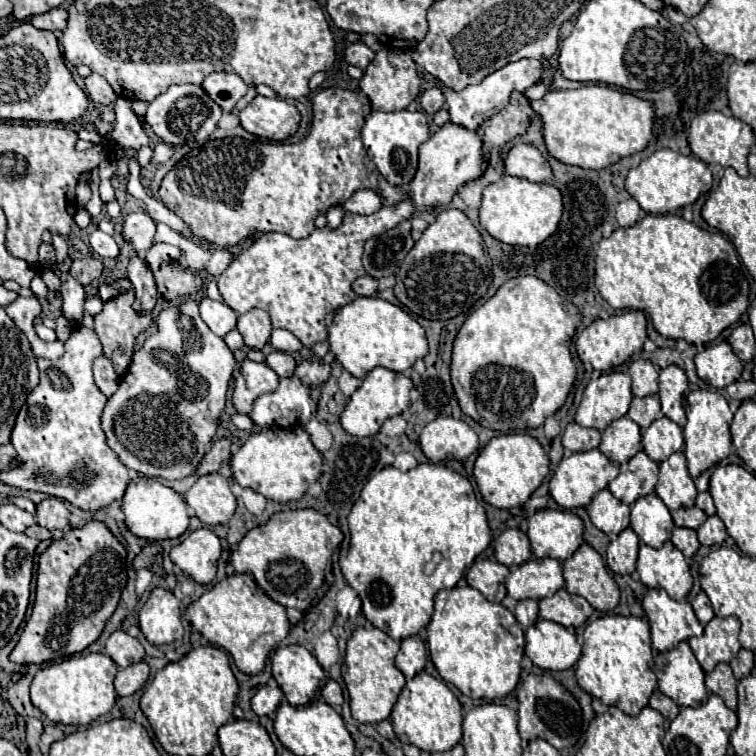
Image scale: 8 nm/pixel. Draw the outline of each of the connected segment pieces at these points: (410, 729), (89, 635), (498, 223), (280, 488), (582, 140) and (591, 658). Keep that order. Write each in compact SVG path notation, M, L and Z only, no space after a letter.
M424 670L406 682L392 710L390 722L400 742L404 742L404 734L406 734L410 744L430 754L450 750L462 740L462 706L458 698L442 680L426 674Z
M90 520L80 528L64 532L64 538L54 540L40 554L36 574L32 616L10 654L10 660L16 664L44 664L66 658L82 652L102 634L128 582L126 548L104 522Z
M502 176L498 182L492 182L482 192L480 206L480 224L500 242L512 246L536 246L544 242L556 228L562 218L562 194L552 184L538 184L518 176Z
M302 426L270 428L254 432L232 456L232 478L246 488L252 488L268 500L286 502L304 496L308 486L322 474L322 454L314 448L310 434Z
M584 84L576 90L548 90L544 98L532 100L532 108L542 116L548 152L566 164L600 170L624 156L646 148L652 138L656 106L628 90L606 84Z
M602 616L586 626L582 656L576 662L578 686L608 706L616 706L628 716L638 716L656 688L655 664L650 648L650 626L646 618Z

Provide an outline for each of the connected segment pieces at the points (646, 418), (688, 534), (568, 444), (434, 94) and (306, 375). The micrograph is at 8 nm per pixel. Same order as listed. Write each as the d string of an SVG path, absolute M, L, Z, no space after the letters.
M646 396L646 398L634 398L628 410L628 416L644 430L648 428L658 416L660 416L660 400L658 396Z
M674 528L670 540L672 540L672 544L674 544L686 558L690 558L690 556L700 548L700 542L698 542L696 532L690 530L690 528Z
M570 422L562 434L562 444L570 452L592 450L592 448L598 448L600 444L600 432L596 428L582 428L576 422Z
M430 88L430 90L424 90L424 94L420 96L420 104L424 108L424 112L428 114L436 114L442 104L444 104L444 94L440 88Z
M302 360L302 362L298 362L298 366L296 366L296 372L294 372L306 386L322 386L328 378L330 378L330 374L332 374L332 368L330 368L330 364L326 364L326 362L322 362L322 360Z

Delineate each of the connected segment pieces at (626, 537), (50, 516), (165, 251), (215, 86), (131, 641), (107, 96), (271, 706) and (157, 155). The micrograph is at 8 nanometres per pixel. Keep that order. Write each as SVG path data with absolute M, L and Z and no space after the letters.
M632 528L620 532L606 550L606 562L616 574L632 574L636 570L638 556L638 536Z
M44 498L36 506L36 522L48 530L66 530L70 512L60 498Z
M156 242L156 244L148 250L148 254L146 254L146 264L148 264L152 270L156 270L162 262L180 260L180 256L182 256L182 252L180 252L176 246Z
M214 72L208 74L202 82L202 88L222 106L224 112L230 112L234 104L248 92L248 84L238 76L238 74L228 74L228 72Z
M124 630L112 632L112 636L106 640L104 652L118 664L118 666L128 666L134 662L140 662L144 658L144 648L142 644L130 636Z
M90 74L84 82L86 82L86 90L88 90L88 94L90 94L90 98L94 102L98 102L98 104L112 104L116 100L116 94L114 94L112 86L100 74Z
M270 678L268 684L266 684L264 688L260 688L260 690L252 696L250 704L252 704L252 710L254 710L258 716L270 716L272 712L276 712L278 704L282 702L282 698L284 698L284 694L282 694L280 686L276 684L274 678Z
M158 142L156 148L154 148L152 164L164 164L164 162L168 162L168 160L172 158L172 154L174 154L174 148L172 148L170 144L166 144L166 142Z

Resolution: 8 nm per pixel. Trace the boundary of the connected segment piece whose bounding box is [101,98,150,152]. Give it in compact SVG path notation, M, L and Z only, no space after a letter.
M118 98L114 102L114 112L116 112L114 130L104 136L101 143L104 147L106 147L106 142L117 143L122 144L124 148L132 148L138 152L142 146L150 144L150 138L146 136L142 124L138 122L132 110L132 102L128 98Z

